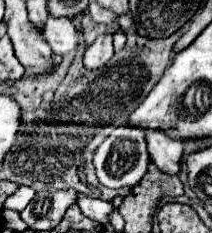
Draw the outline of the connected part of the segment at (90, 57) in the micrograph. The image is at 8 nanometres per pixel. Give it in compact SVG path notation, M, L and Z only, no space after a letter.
M101 34L85 52L85 68L93 70L105 64L113 56L113 34Z

